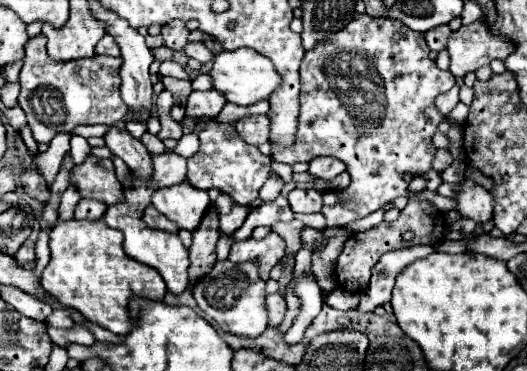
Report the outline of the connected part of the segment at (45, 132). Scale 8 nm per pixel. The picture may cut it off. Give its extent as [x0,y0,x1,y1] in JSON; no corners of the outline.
[18,34,126,144]

